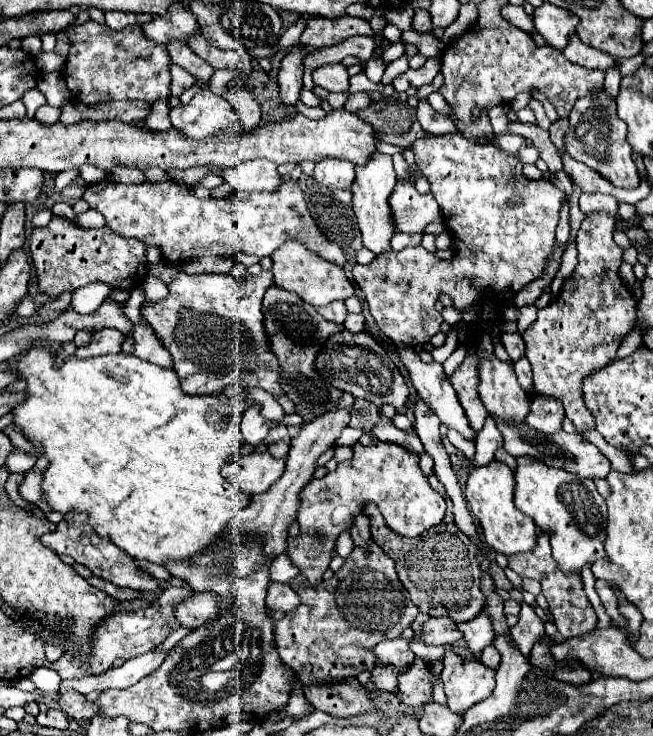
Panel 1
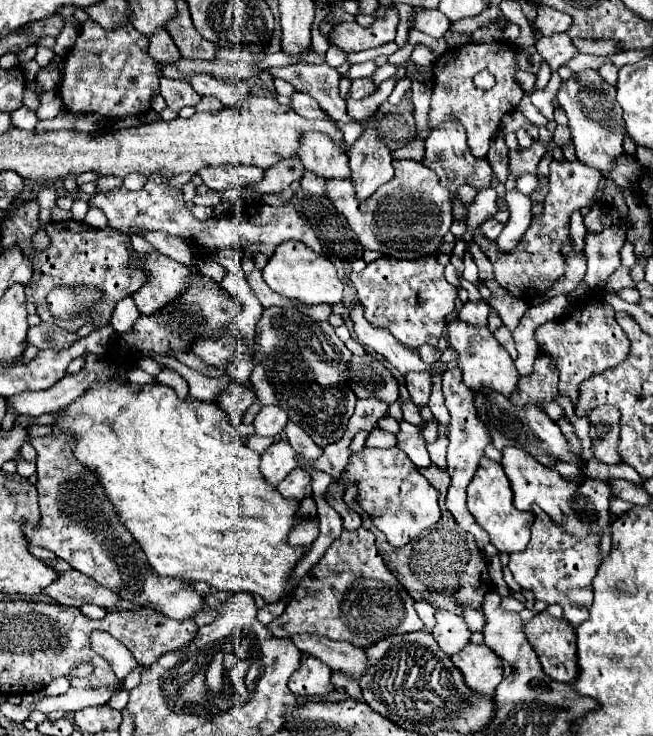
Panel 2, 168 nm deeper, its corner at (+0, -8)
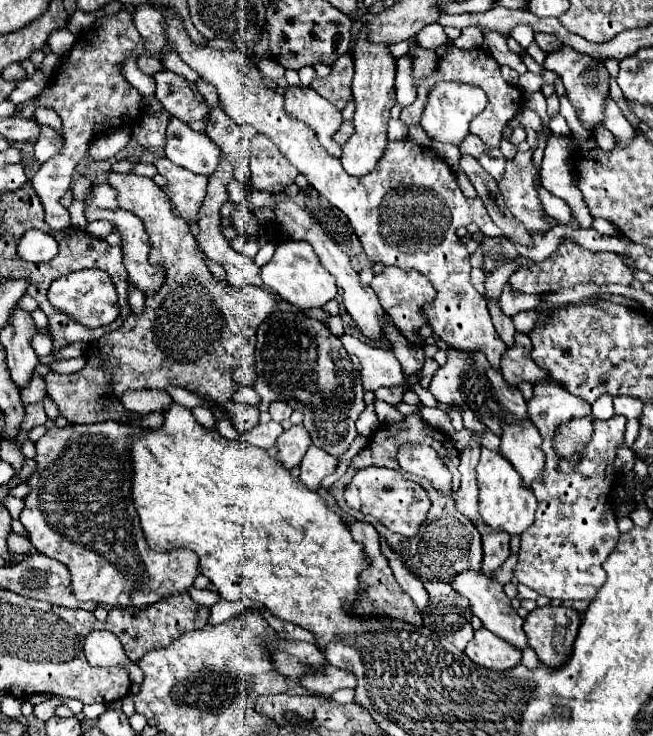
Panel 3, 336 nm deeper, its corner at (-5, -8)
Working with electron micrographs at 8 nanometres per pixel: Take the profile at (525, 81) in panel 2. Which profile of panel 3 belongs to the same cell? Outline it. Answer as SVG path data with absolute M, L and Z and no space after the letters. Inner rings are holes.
M487 32L484 34L482 48L494 58L499 65L508 65L516 70L519 74L524 74L527 67L520 56L511 52L507 46L507 39L503 38L498 32Z

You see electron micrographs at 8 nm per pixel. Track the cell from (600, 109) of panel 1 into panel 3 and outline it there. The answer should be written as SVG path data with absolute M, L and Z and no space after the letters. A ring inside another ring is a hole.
M562 46L558 52L550 52L546 56L542 68L552 70L558 76L562 76L562 82L564 82L564 88L566 88L566 98L572 102L580 122L584 122L592 128L596 128L598 124L604 122L604 118L606 118L606 114L604 114L606 100L610 100L610 86L608 86L610 74L604 68L604 64L598 64L596 60L590 60L590 56L580 54L580 52L572 50L570 46Z

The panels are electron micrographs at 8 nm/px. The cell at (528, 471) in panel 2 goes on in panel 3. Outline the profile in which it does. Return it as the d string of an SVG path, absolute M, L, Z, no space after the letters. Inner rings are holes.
M506 426L500 444L502 456L522 476L524 486L530 490L532 482L544 472L546 456L542 450L542 436L536 426Z

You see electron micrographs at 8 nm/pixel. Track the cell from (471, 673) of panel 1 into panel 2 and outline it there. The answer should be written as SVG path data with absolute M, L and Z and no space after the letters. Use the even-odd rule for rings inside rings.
M469 642L451 658L463 672L467 686L475 692L493 694L503 678L503 660L493 650L489 650L487 644Z

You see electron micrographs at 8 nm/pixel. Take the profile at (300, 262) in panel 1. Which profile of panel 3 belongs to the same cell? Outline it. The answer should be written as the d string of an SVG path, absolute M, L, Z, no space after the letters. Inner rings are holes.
M286 240L276 248L274 258L262 266L262 282L280 294L286 302L298 306L300 310L306 308L322 308L328 300L336 296L336 280L334 276L320 264L316 252L310 248L308 242L300 240Z

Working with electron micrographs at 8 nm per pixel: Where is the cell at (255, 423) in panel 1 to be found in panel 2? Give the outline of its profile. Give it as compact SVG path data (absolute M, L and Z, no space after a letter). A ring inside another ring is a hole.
M265 406L253 424L259 436L279 436L287 424L287 412L279 406Z

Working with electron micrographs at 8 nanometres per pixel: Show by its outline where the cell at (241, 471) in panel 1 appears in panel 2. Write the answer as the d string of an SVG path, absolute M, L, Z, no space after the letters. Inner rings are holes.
M273 442L261 456L261 472L271 484L279 484L297 466L297 452L289 442Z

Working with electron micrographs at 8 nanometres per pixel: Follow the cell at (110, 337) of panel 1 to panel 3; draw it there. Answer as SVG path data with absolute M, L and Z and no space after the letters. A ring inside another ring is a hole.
M70 358L70 360L58 360L54 364L50 364L52 372L60 372L60 374L74 374L78 370L82 370L86 366L86 358Z

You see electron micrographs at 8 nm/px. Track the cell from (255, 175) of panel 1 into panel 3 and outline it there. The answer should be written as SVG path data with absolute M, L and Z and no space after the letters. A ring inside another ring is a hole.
M172 118L168 126L166 156L176 164L194 174L210 178L220 166L224 154L218 144L214 144L204 132L190 130L182 120Z

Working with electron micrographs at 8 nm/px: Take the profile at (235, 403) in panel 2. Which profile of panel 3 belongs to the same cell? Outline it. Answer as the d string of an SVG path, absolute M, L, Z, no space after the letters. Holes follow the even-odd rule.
M110 174L108 184L116 188L120 208L140 216L144 222L144 228L152 242L152 264L162 264L166 268L166 284L160 288L160 292L152 298L146 298L146 306L142 314L130 314L120 328L114 332L108 332L102 336L96 344L88 348L88 362L86 366L76 374L46 374L46 388L50 398L56 402L60 414L74 424L90 424L90 422L102 422L102 420L134 420L136 414L130 414L124 410L122 404L114 404L110 408L100 408L98 398L108 394L114 402L116 398L128 390L128 388L160 388L164 390L168 384L182 386L190 392L202 392L208 394L214 402L218 402L226 412L232 416L234 426L240 434L246 434L252 426L258 424L258 406L250 404L238 404L234 400L234 394L238 392L238 384L232 378L232 370L236 366L254 366L254 346L256 346L256 330L266 320L266 316L276 312L276 300L266 290L256 286L242 286L240 290L234 288L230 282L218 282L210 274L206 266L206 254L200 252L194 236L190 234L190 226L184 220L178 220L170 212L170 202L166 200L166 194L152 182L152 178L142 178L134 174Z

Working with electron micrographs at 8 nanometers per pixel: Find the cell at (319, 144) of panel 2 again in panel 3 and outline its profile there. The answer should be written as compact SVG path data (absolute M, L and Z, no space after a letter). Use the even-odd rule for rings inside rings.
M288 88L284 94L284 110L290 118L304 122L314 130L318 142L334 158L342 158L342 146L334 142L334 134L342 124L342 112L314 90Z

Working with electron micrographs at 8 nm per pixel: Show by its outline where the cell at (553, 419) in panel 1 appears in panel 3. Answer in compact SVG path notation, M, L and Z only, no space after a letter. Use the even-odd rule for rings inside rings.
M516 334L516 344L506 350L506 356L502 356L502 376L510 386L516 388L520 382L538 384L542 380L550 380L548 372L530 358L530 352L530 338L526 334Z

